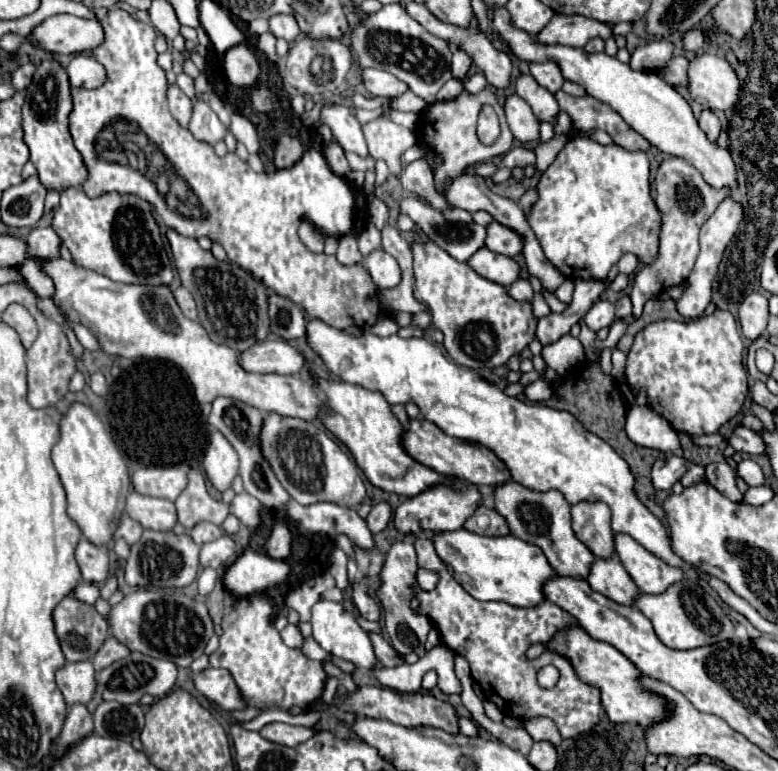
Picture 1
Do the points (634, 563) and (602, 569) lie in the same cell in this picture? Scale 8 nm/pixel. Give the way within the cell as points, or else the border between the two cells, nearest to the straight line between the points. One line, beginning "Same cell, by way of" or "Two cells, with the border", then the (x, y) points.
Two cells, with the border (616, 555), (620, 558), (620, 561), (623, 563), (625, 570), (629, 572), (629, 576), (633, 578), (635, 584), (639, 587), (640, 593)

